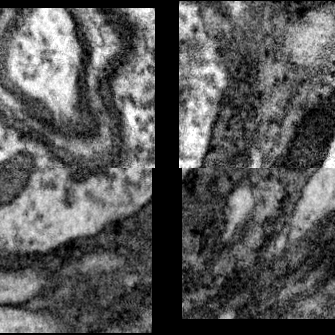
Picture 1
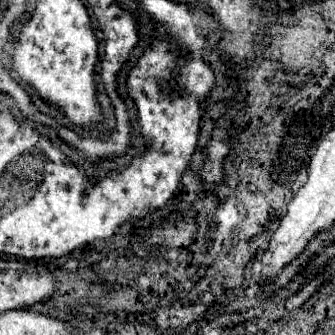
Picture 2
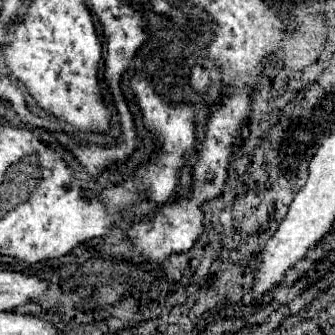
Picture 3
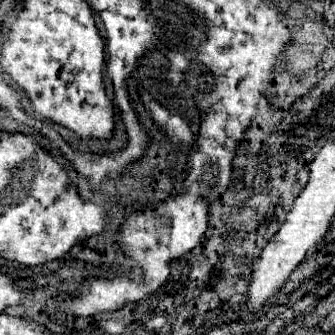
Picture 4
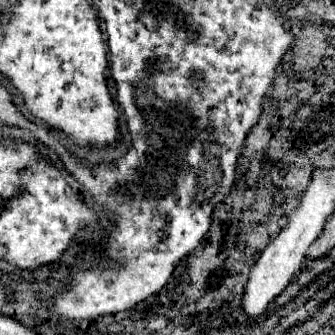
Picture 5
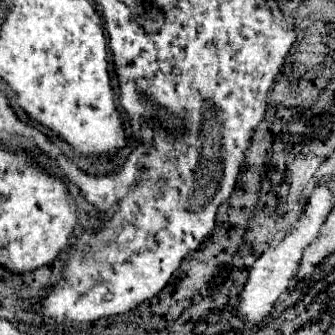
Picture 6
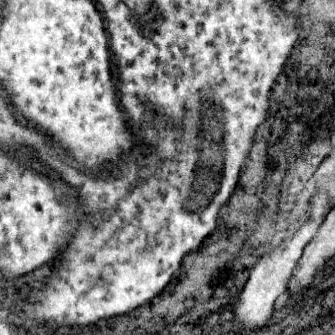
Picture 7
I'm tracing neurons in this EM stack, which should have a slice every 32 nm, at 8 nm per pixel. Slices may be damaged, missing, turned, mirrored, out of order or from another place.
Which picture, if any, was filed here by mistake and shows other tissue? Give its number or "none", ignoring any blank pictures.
none

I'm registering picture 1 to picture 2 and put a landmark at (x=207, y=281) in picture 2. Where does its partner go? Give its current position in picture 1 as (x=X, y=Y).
(x=221, y=265)

